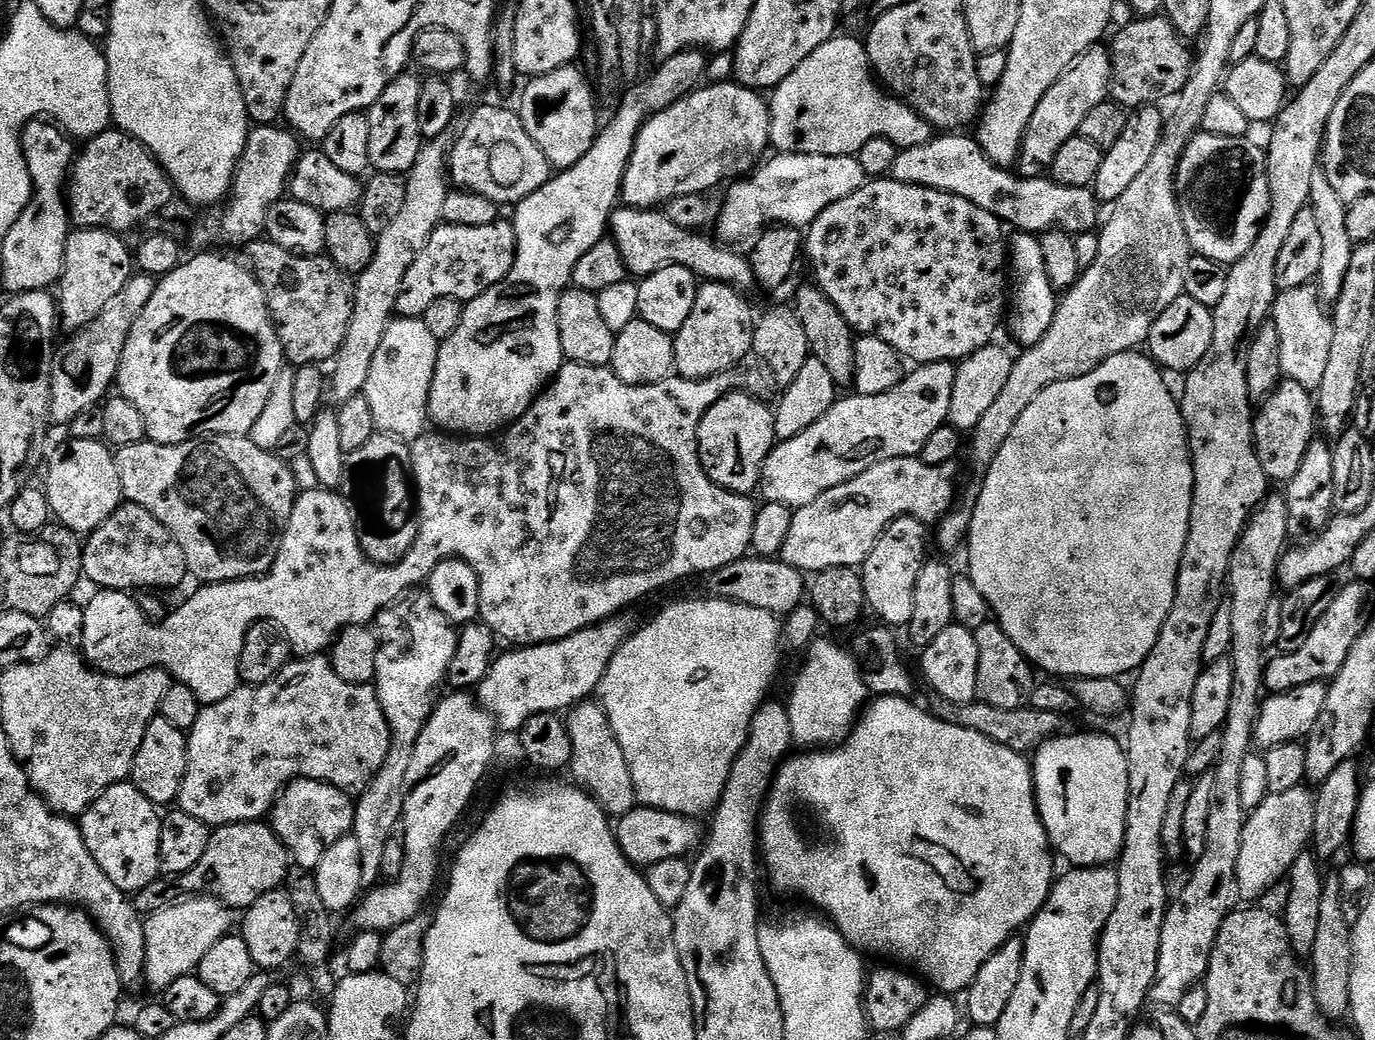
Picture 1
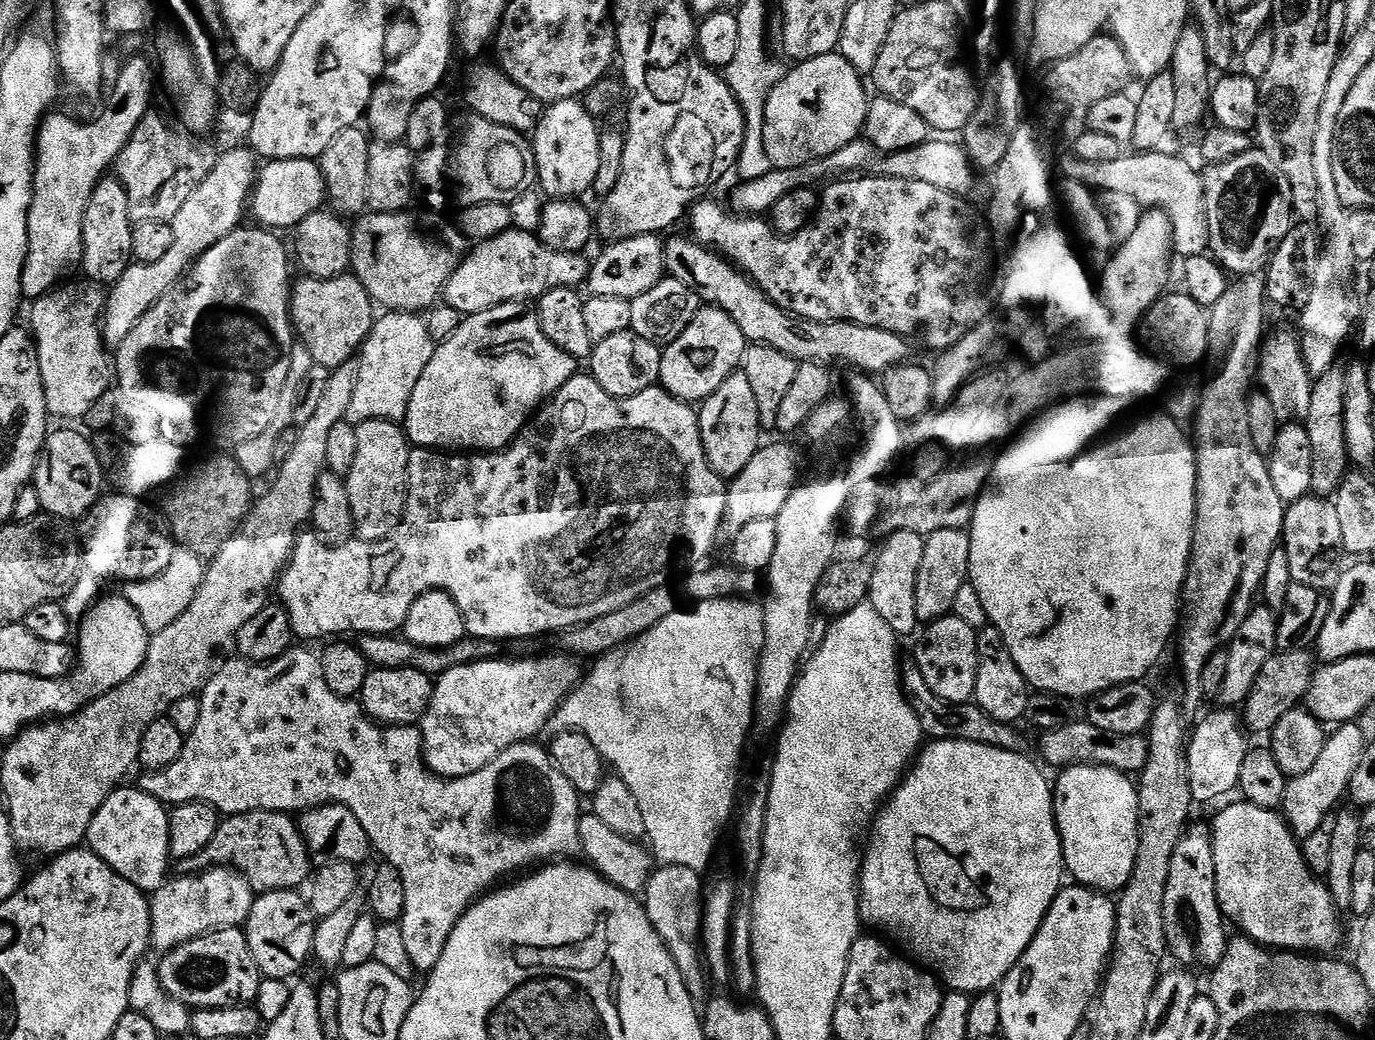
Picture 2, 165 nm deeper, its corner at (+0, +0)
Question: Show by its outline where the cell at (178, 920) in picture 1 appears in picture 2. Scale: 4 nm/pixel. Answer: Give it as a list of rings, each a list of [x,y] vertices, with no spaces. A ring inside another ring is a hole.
[[[228,866],[201,870],[191,876],[169,879],[157,892],[151,893],[152,943],[163,954],[219,928],[247,925],[254,893],[246,878]]]

